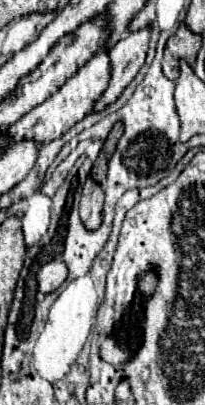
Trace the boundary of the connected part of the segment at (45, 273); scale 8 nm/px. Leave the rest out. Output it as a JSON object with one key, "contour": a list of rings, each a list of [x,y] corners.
{"contour":[[[49,261],[37,273],[37,283],[41,293],[51,293],[63,285],[67,279],[67,267],[63,261]]]}

